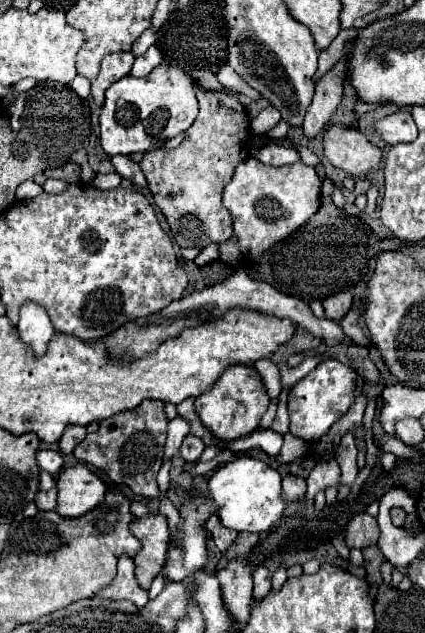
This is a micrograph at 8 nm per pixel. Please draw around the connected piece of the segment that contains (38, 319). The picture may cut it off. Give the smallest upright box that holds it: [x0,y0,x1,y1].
[17,303,55,355]

